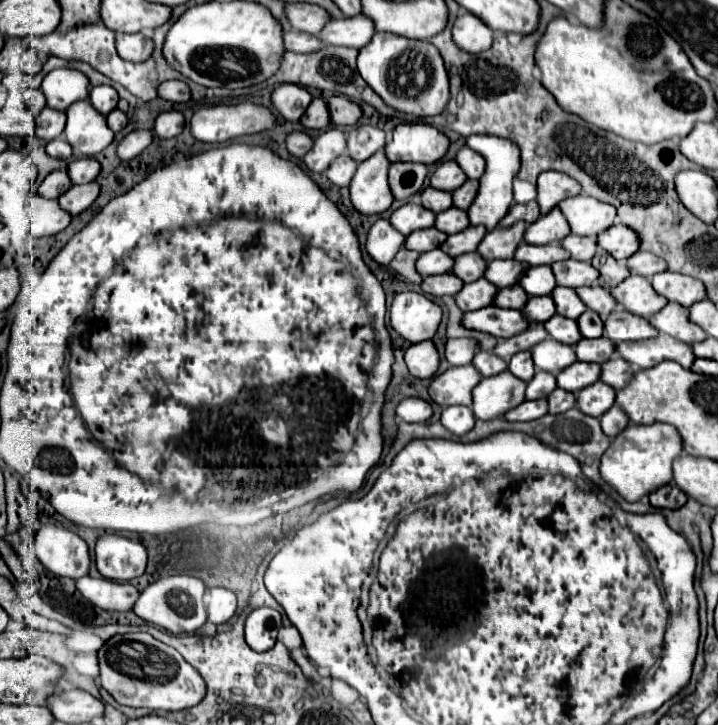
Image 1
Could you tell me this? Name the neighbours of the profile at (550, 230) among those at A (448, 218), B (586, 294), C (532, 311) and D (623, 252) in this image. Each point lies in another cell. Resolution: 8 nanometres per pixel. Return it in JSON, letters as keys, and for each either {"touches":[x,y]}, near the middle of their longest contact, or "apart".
{"A":"apart","B":"apart","C":"apart","D":"apart"}

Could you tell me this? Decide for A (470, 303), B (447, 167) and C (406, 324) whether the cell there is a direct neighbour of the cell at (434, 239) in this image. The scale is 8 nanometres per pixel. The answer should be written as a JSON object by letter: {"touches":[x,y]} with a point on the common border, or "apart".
{"A":"apart","B":"apart","C":"apart"}

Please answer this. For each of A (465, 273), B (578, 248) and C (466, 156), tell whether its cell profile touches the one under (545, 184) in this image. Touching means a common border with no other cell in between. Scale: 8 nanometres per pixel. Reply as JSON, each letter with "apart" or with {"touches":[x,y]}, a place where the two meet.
{"A":"apart","B":"apart","C":"apart"}

